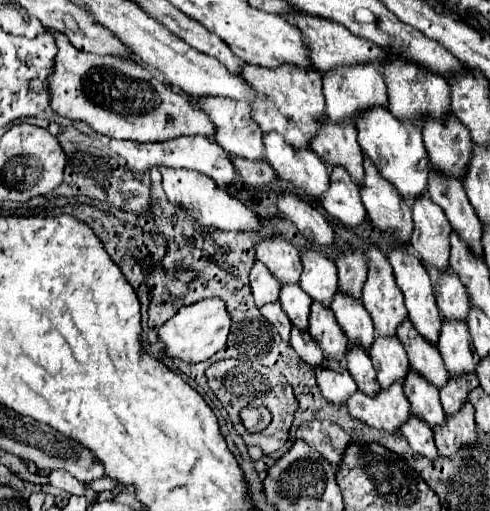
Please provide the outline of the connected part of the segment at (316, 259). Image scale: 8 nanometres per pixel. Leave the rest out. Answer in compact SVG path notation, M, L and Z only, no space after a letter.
M304 250L300 252L302 260L302 276L300 286L312 298L324 306L330 306L334 292L338 290L338 276L336 264L332 258L318 250Z

